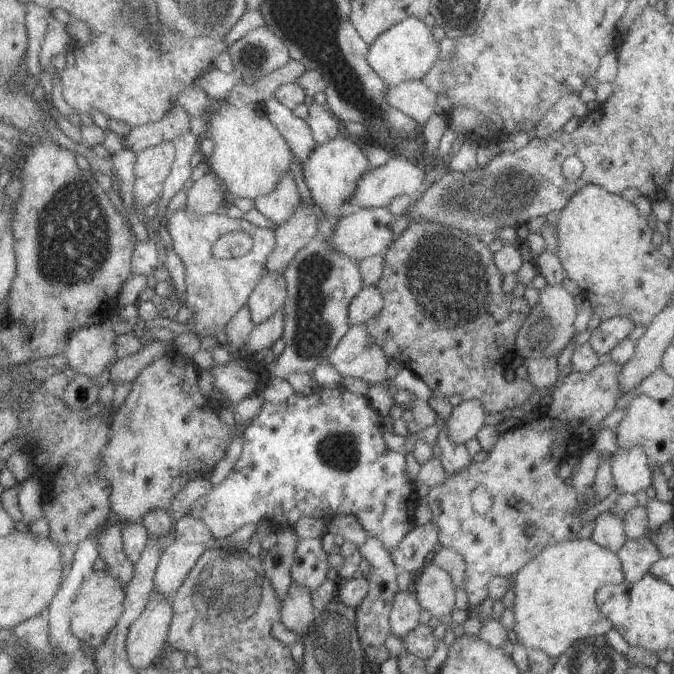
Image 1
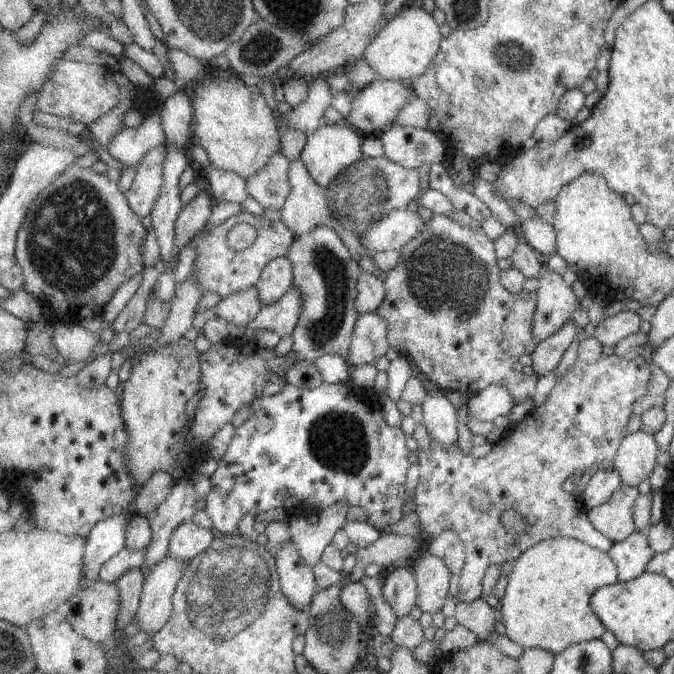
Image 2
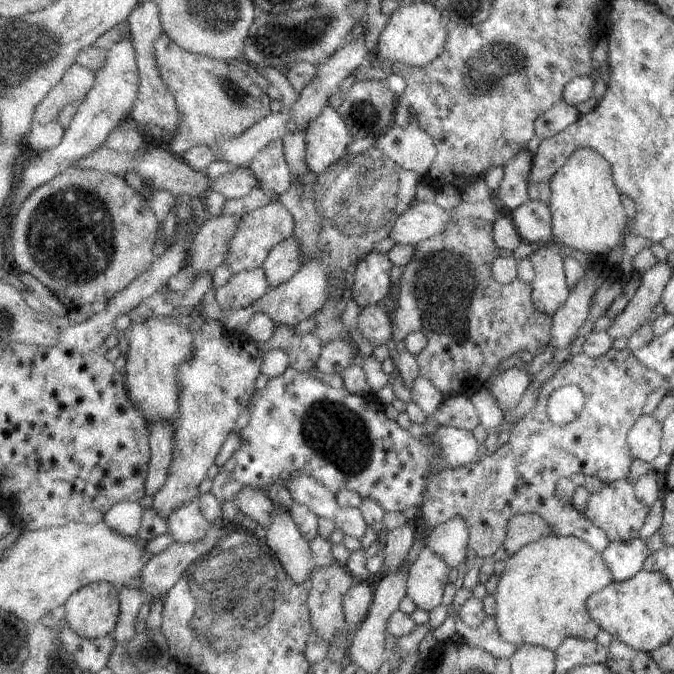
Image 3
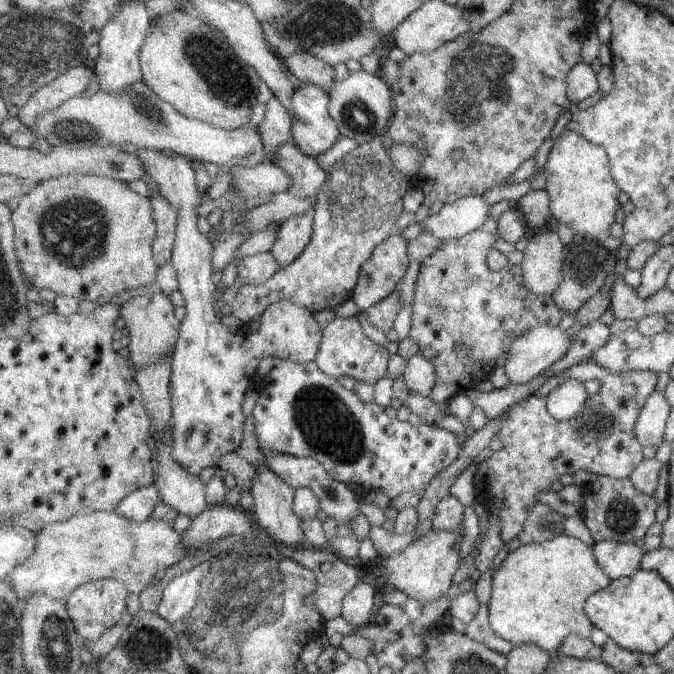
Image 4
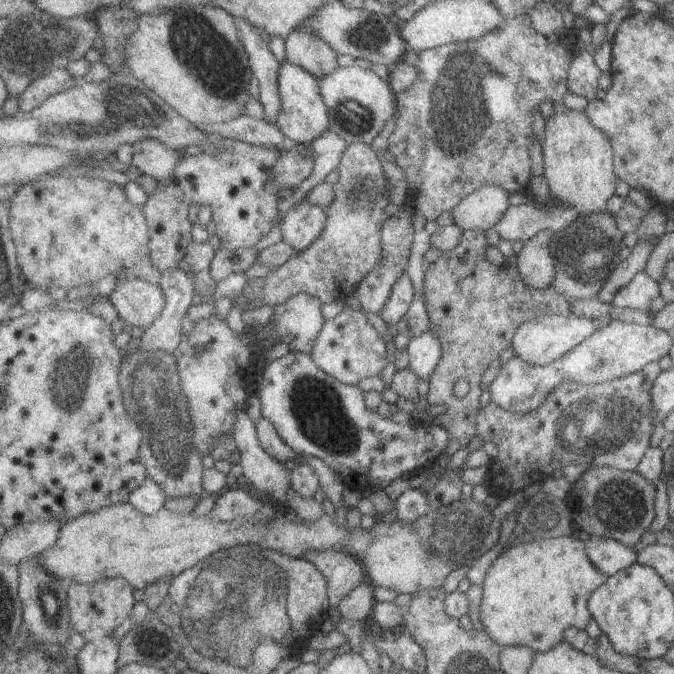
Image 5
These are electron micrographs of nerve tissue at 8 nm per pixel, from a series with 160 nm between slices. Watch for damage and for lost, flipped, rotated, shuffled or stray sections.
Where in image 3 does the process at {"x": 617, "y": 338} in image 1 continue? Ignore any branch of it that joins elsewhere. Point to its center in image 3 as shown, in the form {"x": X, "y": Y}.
{"x": 648, "y": 295}

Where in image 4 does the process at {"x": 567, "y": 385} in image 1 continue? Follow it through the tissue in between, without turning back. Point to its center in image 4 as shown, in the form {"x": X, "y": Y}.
{"x": 538, "y": 451}

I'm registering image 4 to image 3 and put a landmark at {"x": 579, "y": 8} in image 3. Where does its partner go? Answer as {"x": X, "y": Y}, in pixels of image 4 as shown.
{"x": 579, "y": 8}

